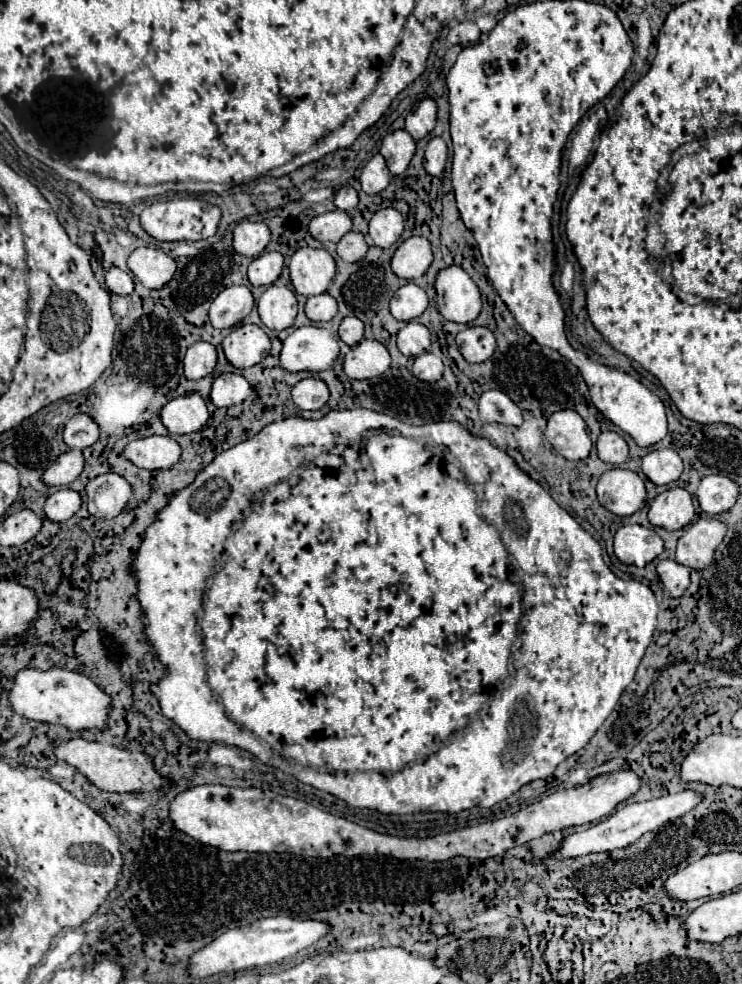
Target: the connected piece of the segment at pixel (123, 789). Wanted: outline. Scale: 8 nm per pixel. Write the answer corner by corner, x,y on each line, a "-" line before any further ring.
83,737
75,739
57,739
53,743
53,753
57,759
73,765
79,769
95,787
105,791
117,791
117,793
137,793
143,789
143,785
153,783
155,787
165,787
167,779
163,779
155,767
151,765
149,755
145,753
133,753
127,749
119,749
115,745
105,745
99,741
87,741

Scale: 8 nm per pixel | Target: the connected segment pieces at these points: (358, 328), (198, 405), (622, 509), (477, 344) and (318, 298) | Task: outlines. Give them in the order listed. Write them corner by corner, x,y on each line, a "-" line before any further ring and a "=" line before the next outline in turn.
353,315
345,317
339,325
339,337
343,343
347,343
349,347
357,345
363,339
363,323
359,319
355,319
=
199,393
175,397
161,411
161,421
171,435
193,433
201,429
207,423
207,419
207,405
=
609,469
597,483
597,499
611,513
627,517
633,515
645,503
643,479
629,469
=
467,327
465,331
457,333
455,341
461,355
469,363
483,363
495,351
495,337
487,327
=
321,293
321,295
315,295
315,297
309,297
307,299
307,305
305,305
305,315
319,323
319,321
331,321
337,313
337,301
329,295
329,293

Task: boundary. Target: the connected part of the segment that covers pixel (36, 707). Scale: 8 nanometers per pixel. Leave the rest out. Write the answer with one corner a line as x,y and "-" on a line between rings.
51,667
47,671
21,669
13,679
9,691
9,703
15,713
31,721
59,723
71,731
81,729
105,729
105,719
109,713
109,697
85,675
69,669

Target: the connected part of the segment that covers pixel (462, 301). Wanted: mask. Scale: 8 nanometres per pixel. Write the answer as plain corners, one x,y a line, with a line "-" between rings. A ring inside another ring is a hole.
457,265
445,267
435,277
437,307
447,321
469,323
481,311
481,293
471,277

